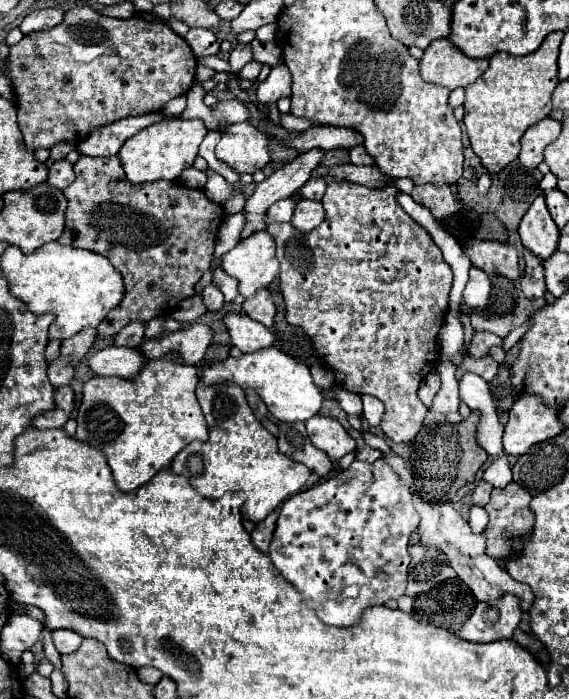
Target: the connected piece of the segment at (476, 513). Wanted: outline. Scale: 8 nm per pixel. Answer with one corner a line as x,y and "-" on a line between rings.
472,506
469,513
468,523
476,534
483,532
488,524
489,518
482,506

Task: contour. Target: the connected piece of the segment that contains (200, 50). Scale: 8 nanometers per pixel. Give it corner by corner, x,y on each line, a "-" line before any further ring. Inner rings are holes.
190,28
184,38
186,38
186,42
192,48
192,52
198,58
206,58
206,56
216,56
218,54
218,40
216,40
216,34
210,32
210,30

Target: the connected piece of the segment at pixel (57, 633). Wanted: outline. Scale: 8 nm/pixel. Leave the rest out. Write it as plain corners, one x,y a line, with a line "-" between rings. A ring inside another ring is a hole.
58,629
52,632
52,642
60,654
74,652
82,644
82,636
70,629

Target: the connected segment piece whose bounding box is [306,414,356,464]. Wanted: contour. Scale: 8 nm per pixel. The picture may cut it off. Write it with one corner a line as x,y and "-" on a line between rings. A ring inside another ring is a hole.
316,414
310,420
306,420
306,434
316,448
324,450
330,456
334,464
344,454
354,452
356,448
354,438
346,432
346,428
338,420
324,414

